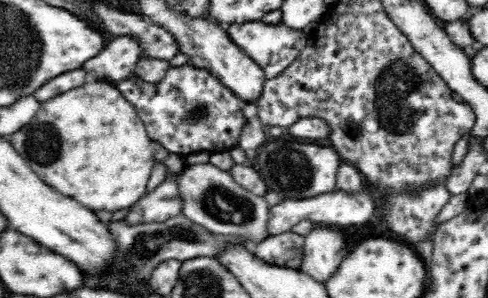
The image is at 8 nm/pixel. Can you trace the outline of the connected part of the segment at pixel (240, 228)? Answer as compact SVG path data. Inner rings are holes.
M210 162L189 165L178 173L178 195L182 196L182 214L194 223L218 235L239 237L252 241L254 245L266 239L268 211L271 205L264 198L238 185L236 180L223 169Z

